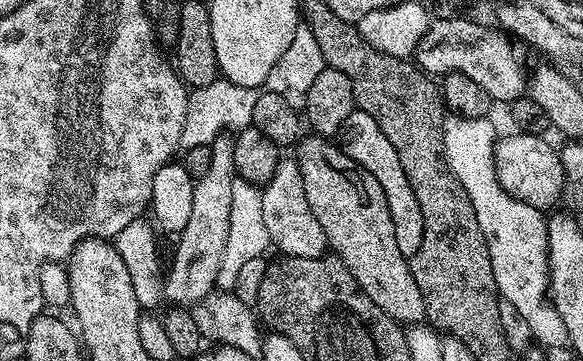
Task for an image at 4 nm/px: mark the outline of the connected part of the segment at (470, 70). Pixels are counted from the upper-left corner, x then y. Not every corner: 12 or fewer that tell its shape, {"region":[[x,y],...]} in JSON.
{"region":[[435,18],[418,46],[431,77],[455,71],[495,104],[527,94],[511,36]]}

